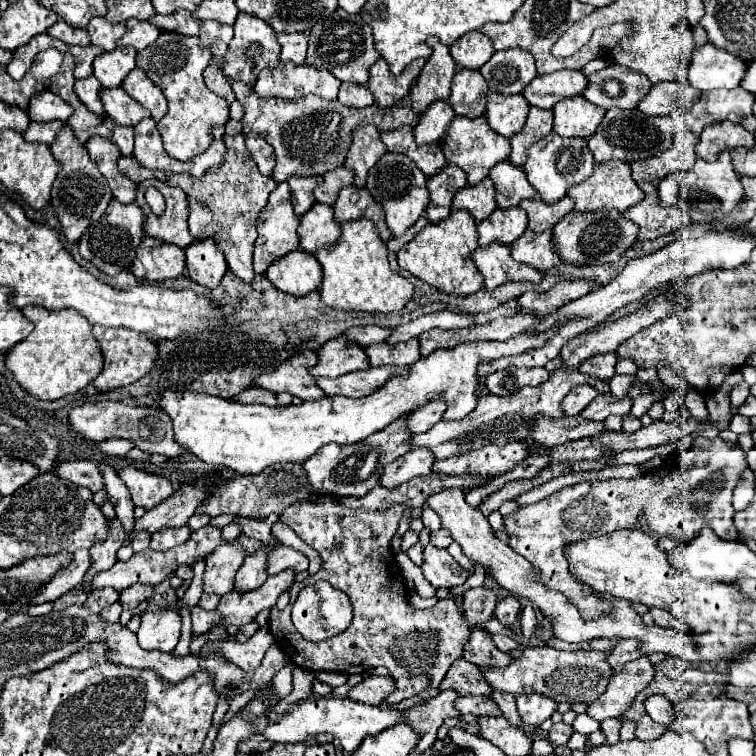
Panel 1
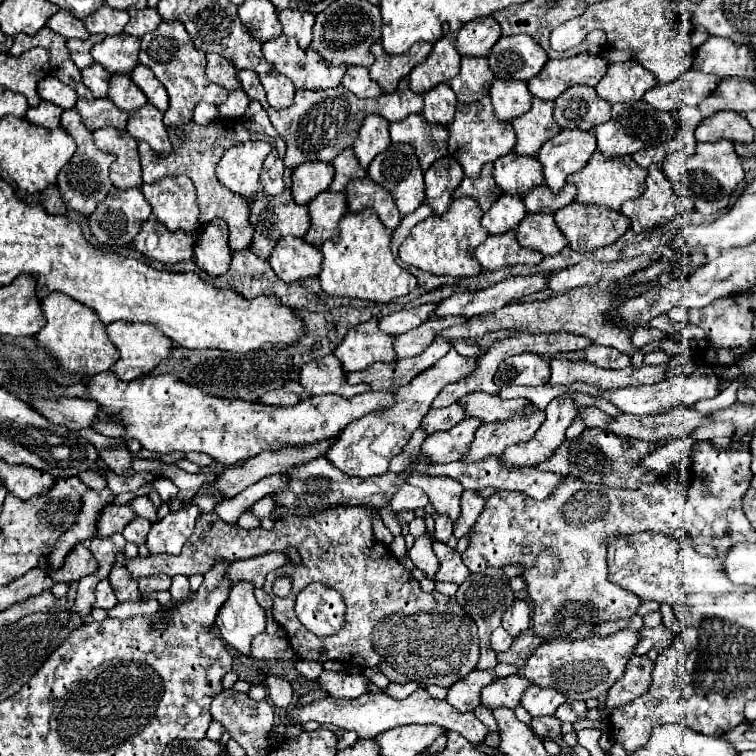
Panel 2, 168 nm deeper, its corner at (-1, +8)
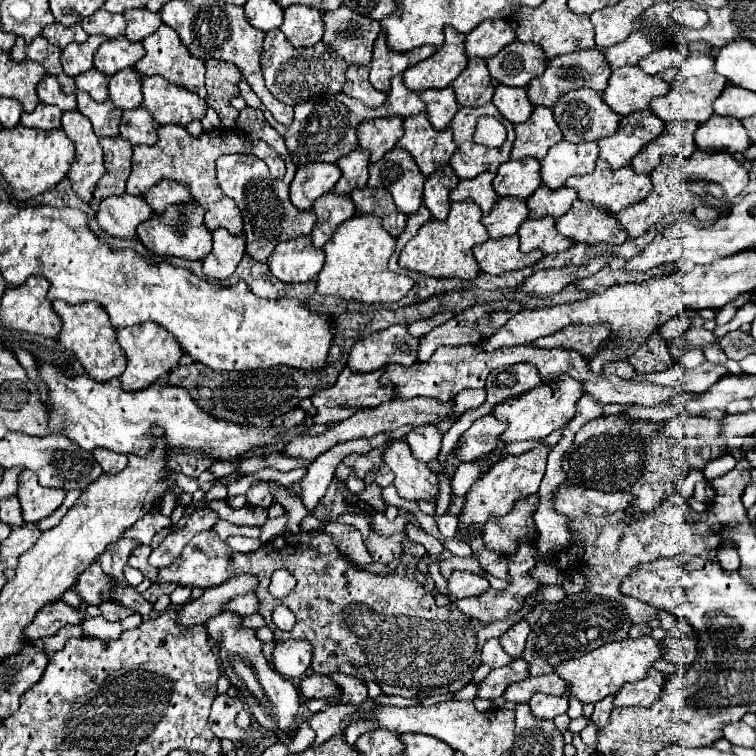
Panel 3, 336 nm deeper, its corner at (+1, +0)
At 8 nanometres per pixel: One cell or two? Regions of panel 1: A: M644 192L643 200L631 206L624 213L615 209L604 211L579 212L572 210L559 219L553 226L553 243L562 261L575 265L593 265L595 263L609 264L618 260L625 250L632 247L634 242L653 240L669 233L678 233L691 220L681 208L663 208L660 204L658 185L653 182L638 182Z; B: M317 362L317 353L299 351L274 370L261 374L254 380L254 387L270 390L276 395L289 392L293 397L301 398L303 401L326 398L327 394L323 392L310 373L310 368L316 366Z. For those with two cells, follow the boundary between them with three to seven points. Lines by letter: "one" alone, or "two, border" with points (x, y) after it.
A: two, border (623, 213), (622, 215), (638, 228), (636, 235), (638, 238)
B: one

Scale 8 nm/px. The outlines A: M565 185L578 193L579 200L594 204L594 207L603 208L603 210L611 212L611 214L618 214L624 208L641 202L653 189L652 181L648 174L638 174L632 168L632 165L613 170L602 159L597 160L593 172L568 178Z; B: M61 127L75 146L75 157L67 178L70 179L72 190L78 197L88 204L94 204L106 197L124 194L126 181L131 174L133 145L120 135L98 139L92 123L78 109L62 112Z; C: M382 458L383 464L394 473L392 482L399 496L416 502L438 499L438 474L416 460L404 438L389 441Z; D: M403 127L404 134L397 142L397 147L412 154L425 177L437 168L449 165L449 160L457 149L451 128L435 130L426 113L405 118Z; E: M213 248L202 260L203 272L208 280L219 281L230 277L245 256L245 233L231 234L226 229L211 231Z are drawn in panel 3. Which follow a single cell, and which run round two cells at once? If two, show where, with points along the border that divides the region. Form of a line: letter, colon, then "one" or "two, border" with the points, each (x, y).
A: one
B: two, border (99, 139), (105, 172), (93, 188), (94, 201)
C: one
D: one
E: one

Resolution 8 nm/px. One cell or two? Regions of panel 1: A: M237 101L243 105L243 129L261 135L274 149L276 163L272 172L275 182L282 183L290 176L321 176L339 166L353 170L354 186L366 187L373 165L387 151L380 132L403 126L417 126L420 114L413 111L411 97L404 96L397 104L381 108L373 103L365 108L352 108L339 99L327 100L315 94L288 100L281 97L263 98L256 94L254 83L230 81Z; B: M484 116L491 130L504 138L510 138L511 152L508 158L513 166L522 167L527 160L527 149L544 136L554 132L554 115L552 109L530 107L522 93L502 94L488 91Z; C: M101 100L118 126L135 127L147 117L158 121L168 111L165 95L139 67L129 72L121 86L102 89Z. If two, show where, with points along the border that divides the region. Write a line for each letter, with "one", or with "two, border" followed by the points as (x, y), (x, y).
A: two, border (380, 131), (372, 123), (360, 126), (351, 136), (351, 143), (344, 158), (344, 164)
B: two, border (530, 107), (522, 127), (510, 138)
C: two, border (121, 85), (149, 112), (150, 116)

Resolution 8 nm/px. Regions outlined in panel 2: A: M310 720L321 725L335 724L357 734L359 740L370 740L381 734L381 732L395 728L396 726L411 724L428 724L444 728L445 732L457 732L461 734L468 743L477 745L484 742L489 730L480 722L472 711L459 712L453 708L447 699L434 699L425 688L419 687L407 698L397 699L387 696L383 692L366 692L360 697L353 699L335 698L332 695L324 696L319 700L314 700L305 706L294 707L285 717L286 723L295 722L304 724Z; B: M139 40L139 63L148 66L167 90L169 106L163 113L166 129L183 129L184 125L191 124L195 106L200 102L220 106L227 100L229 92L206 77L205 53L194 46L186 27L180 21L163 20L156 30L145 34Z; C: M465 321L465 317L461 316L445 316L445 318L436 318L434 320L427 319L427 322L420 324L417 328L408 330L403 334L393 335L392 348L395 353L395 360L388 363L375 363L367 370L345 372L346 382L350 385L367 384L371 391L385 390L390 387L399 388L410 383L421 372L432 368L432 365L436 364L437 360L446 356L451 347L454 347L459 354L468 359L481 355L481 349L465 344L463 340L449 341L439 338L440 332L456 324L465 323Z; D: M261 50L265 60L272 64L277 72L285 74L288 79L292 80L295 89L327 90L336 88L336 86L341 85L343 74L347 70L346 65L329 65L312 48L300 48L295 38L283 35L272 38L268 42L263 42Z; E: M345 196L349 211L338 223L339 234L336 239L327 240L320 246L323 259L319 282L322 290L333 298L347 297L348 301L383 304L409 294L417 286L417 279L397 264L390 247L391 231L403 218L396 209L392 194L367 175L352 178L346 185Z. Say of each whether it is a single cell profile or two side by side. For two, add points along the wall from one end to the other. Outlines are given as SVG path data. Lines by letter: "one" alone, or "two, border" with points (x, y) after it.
A: one
B: one
C: two, border (438, 337), (417, 355), (395, 359)
D: one
E: two, border (349, 211), (357, 212), (361, 209), (371, 208), (390, 231)

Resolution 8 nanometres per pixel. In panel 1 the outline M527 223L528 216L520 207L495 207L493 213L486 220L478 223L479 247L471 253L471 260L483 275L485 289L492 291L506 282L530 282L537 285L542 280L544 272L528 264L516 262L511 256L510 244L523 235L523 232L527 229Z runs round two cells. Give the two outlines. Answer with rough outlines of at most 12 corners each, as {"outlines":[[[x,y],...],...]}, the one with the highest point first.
{"outlines":[[[495,207],[478,223],[479,247],[510,245],[527,229],[520,207]],[[510,245],[471,253],[489,291],[506,282],[537,285],[538,268],[516,262]]]}

